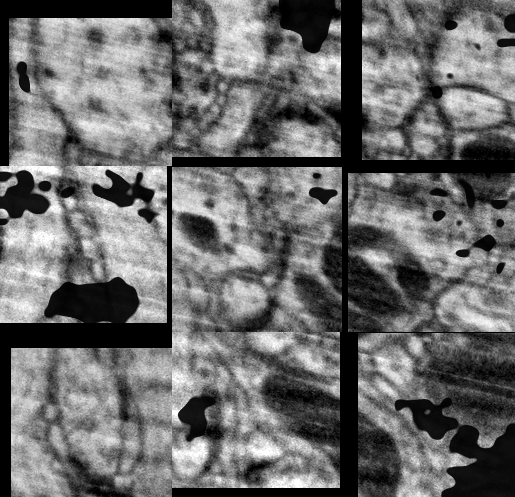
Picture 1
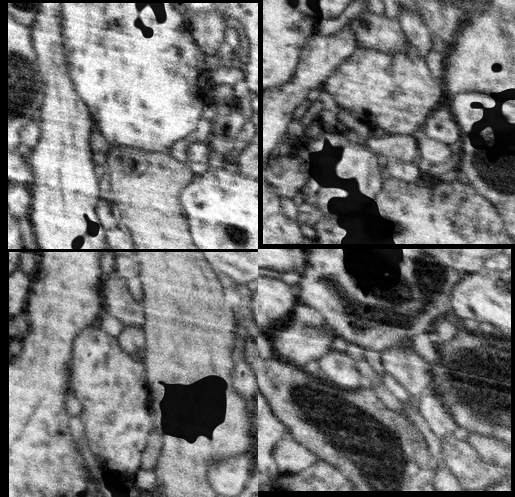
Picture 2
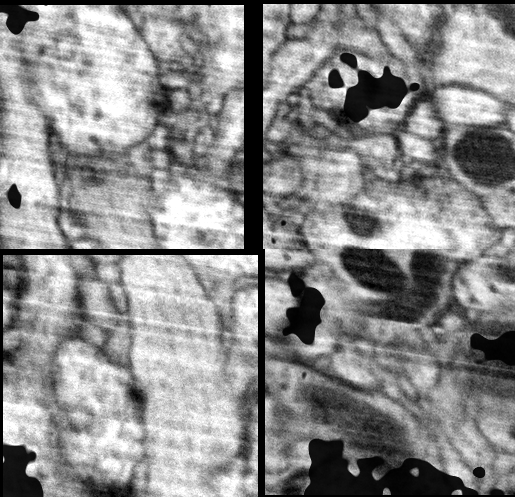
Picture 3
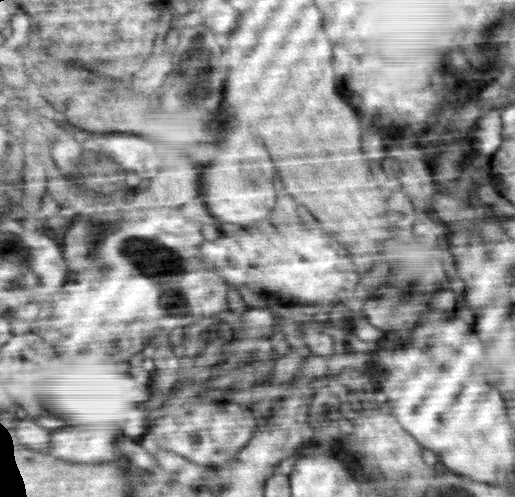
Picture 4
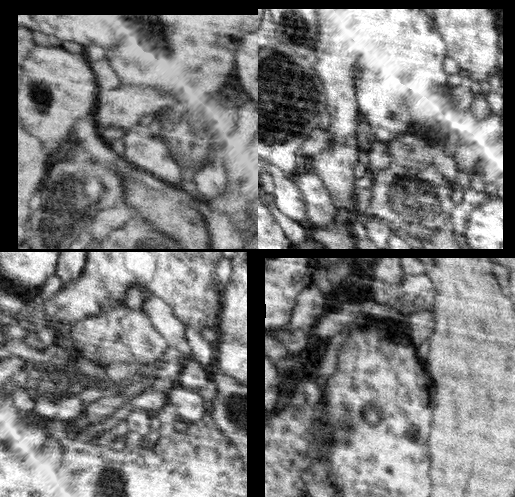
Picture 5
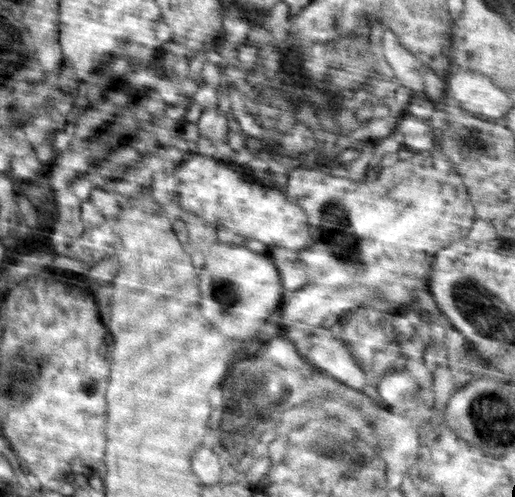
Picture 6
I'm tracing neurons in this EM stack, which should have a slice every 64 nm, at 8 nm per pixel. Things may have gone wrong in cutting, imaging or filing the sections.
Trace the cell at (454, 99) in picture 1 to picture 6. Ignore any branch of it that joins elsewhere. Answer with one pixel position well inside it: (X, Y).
(482, 98)

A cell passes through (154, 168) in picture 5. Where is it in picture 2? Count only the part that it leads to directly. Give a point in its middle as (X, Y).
(339, 366)

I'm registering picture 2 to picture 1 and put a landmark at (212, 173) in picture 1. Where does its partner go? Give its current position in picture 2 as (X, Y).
(246, 180)

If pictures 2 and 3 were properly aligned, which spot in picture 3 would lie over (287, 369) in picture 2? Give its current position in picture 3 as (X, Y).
(292, 370)

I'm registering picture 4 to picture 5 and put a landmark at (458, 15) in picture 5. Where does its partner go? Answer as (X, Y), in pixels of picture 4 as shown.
(399, 458)

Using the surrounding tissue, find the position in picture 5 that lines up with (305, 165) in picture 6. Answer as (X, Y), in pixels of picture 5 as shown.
(80, 438)

